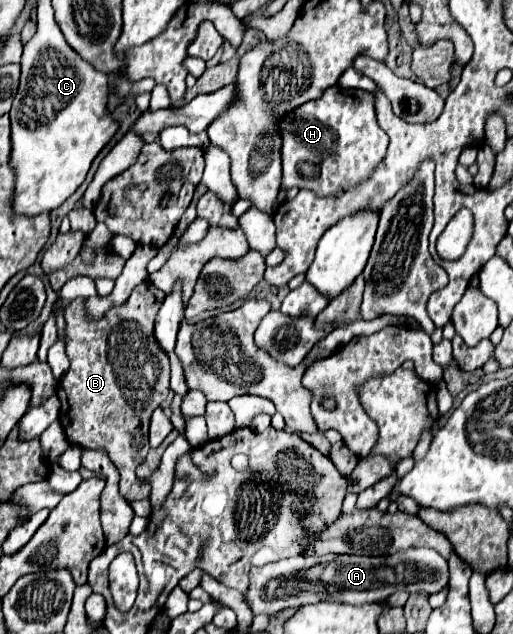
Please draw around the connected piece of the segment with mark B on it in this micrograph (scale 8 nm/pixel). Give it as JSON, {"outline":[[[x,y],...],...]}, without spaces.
{"outline":[[[142,282],[122,306],[110,308],[100,320],[86,314],[84,298],[76,298],[64,308],[70,368],[66,372],[68,376],[62,376],[56,388],[62,402],[60,424],[70,444],[86,450],[104,448],[108,452],[122,476],[120,494],[128,502],[148,498],[150,494],[150,488],[136,478],[134,470],[148,454],[150,414],[166,400],[170,386],[170,360],[152,338],[154,316],[162,302],[164,292],[156,290],[150,282]]]}

